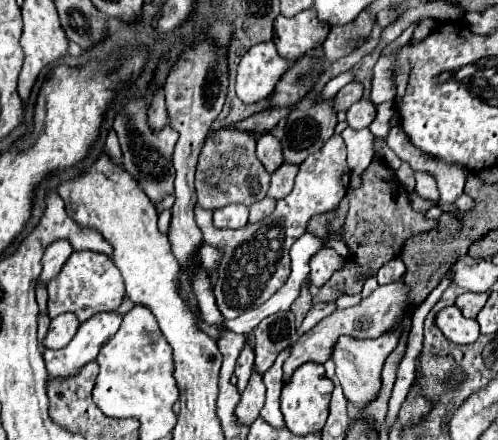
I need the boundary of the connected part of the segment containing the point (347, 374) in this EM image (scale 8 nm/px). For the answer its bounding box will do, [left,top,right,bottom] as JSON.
[332,334,398,408]

